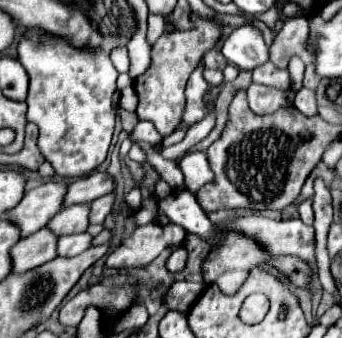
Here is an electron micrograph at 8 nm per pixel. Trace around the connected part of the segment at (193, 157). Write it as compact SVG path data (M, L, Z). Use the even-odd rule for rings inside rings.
M200 151L186 153L182 161L178 163L178 167L184 173L186 188L192 193L207 184L208 181L212 181L212 171L210 171L206 153L200 153Z

